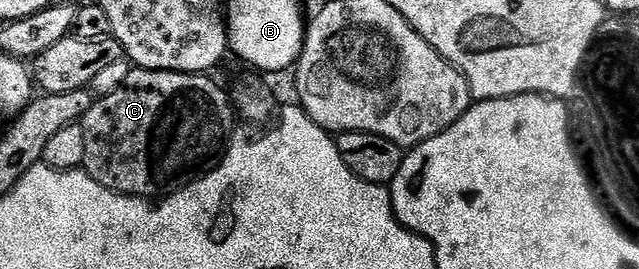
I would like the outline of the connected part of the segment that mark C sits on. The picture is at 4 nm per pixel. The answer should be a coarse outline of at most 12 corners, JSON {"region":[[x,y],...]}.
{"region":[[133,67],[83,118],[83,171],[173,196],[224,160],[208,74]]}

